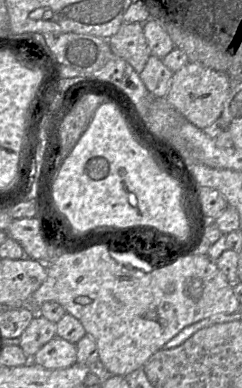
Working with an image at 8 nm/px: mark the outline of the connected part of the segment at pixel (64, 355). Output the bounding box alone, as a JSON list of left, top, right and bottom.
[30,336,77,369]

